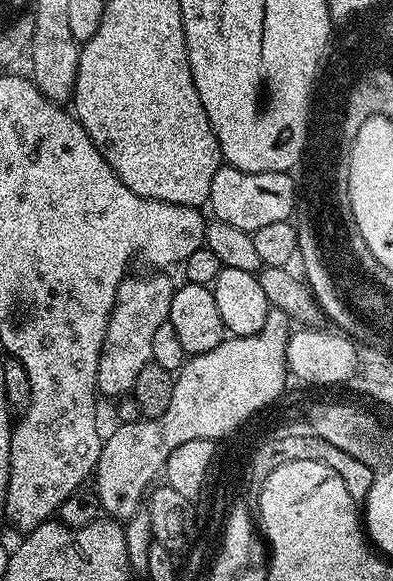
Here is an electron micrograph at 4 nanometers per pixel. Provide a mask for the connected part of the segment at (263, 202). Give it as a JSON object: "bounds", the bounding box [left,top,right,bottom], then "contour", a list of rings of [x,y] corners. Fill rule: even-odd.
{"bounds":[207,166,297,234],"contour":[[[222,166],[215,170],[215,178],[211,178],[207,208],[216,219],[251,234],[262,226],[289,220],[297,207],[297,189],[289,172],[244,172]]]}

